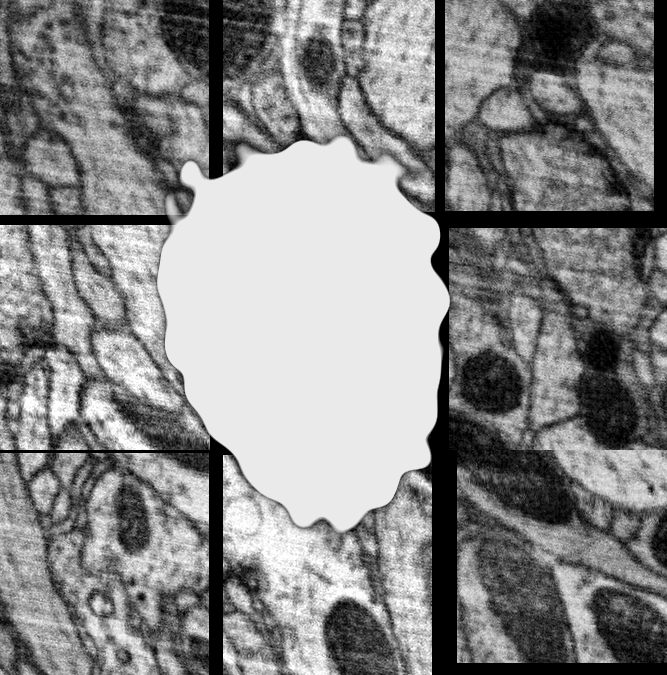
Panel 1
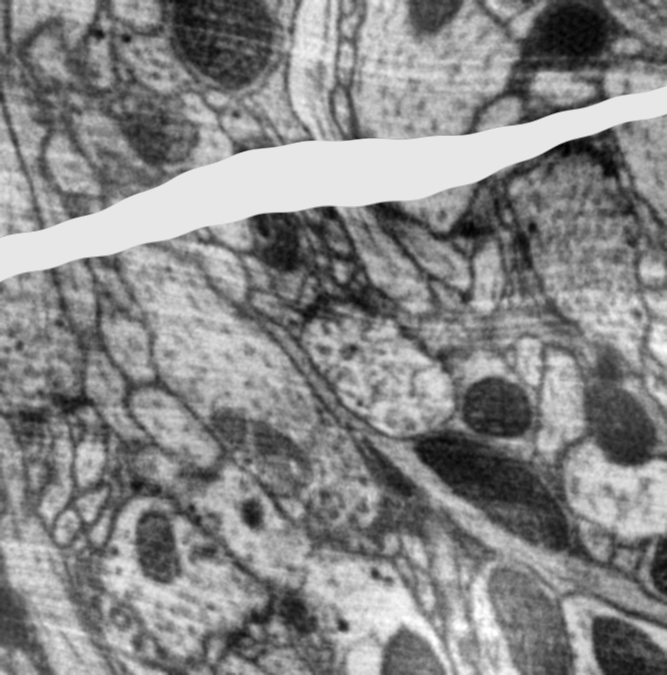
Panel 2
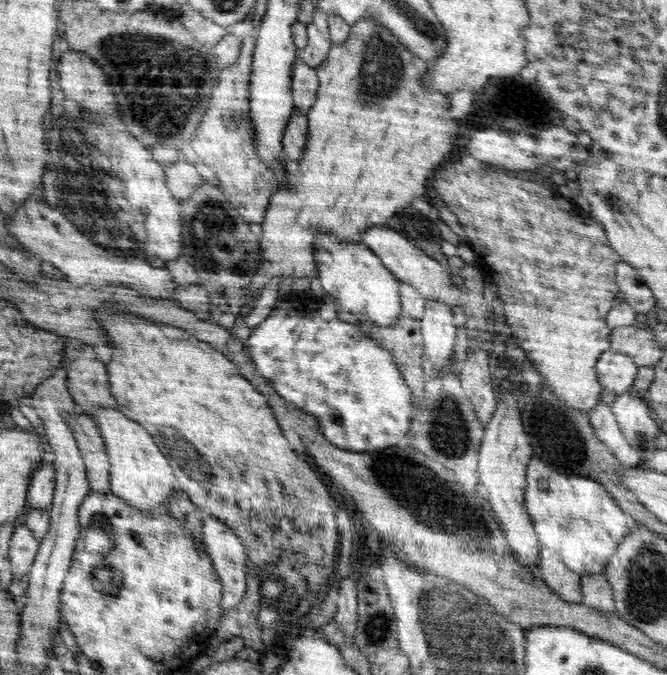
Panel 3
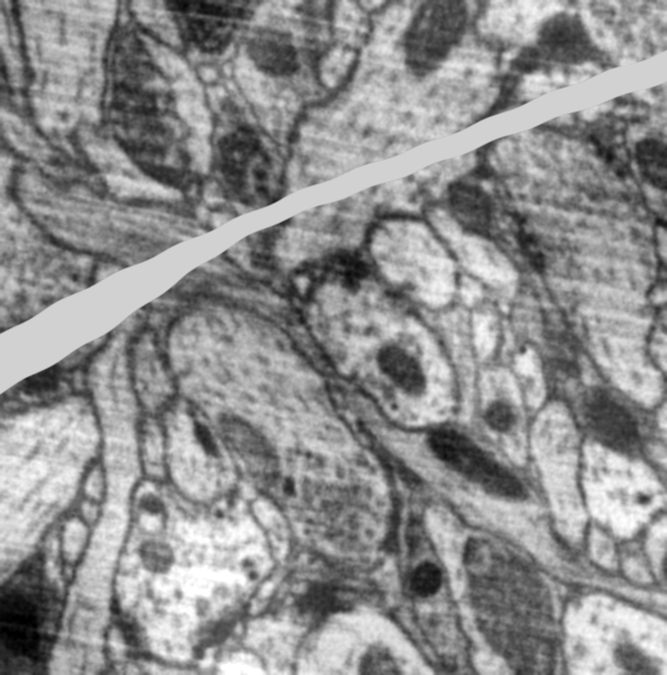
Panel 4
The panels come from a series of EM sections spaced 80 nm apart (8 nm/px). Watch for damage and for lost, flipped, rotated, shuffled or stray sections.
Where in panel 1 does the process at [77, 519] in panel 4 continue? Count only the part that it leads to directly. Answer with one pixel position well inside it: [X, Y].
[45, 484]

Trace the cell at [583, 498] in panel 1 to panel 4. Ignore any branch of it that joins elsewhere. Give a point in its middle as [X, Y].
[602, 551]

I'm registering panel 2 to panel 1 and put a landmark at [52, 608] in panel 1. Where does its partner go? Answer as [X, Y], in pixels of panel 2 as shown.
[68, 615]

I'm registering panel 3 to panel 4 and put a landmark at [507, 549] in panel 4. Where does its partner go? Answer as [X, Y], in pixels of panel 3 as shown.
[463, 591]

